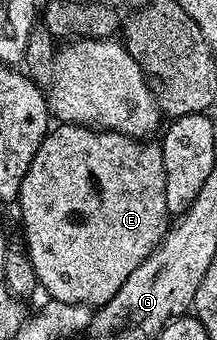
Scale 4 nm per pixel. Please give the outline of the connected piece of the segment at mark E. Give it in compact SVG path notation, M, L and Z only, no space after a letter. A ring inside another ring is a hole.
M59 123L53 130L47 132L46 137L40 142L40 150L36 150L36 158L32 158L32 166L28 166L28 174L24 174L24 182L18 191L16 207L22 211L22 228L26 231L24 251L30 258L41 291L46 291L45 295L49 299L69 304L87 306L107 304L120 290L120 286L128 282L128 274L132 274L132 270L136 270L136 266L140 266L144 258L148 258L148 254L156 250L156 246L166 236L167 227L171 223L168 202L164 198L164 158L161 143L143 142L132 136L121 136L119 132L95 130L87 128L85 124Z

